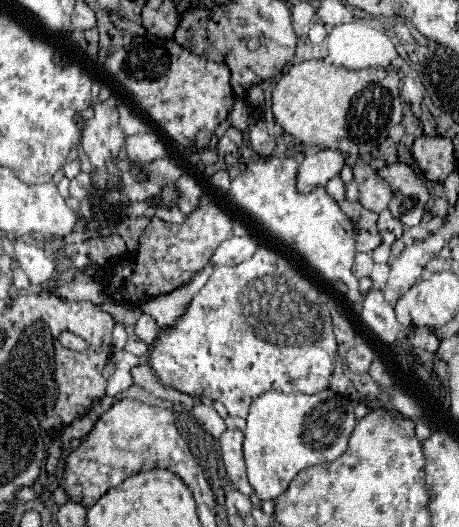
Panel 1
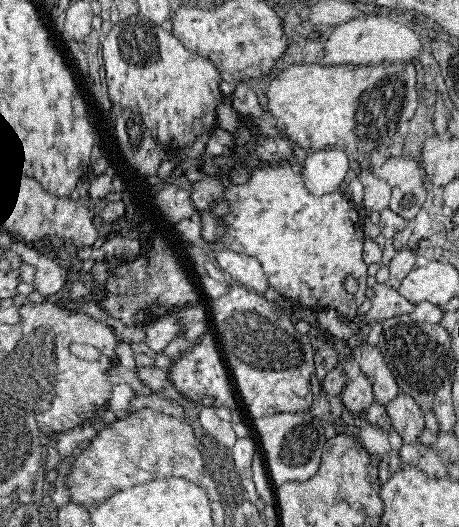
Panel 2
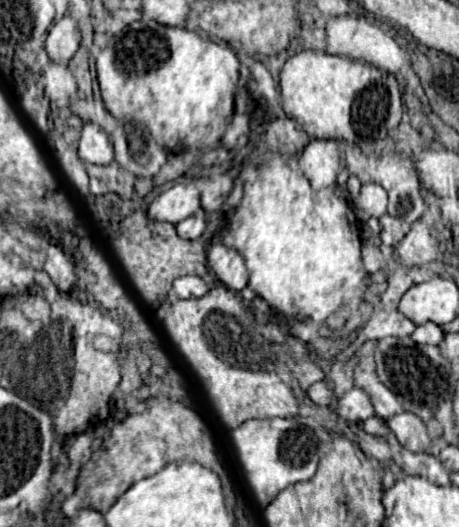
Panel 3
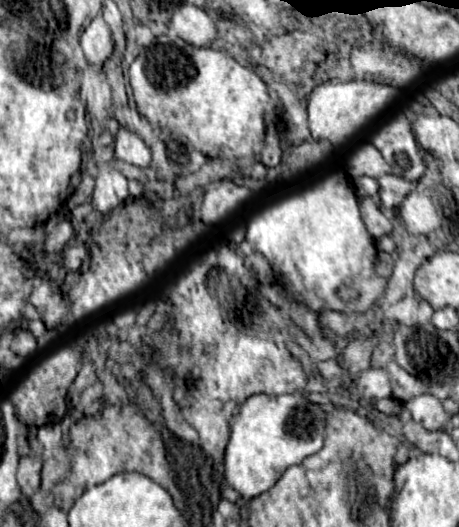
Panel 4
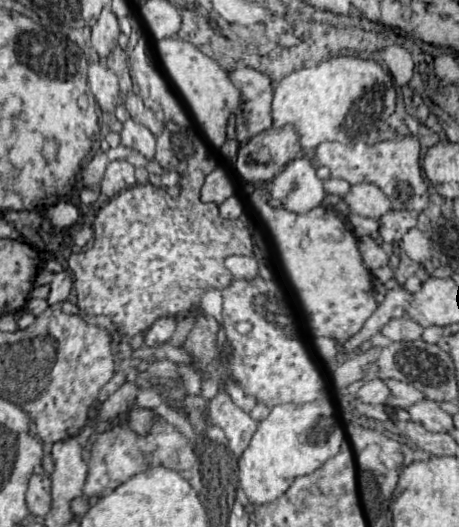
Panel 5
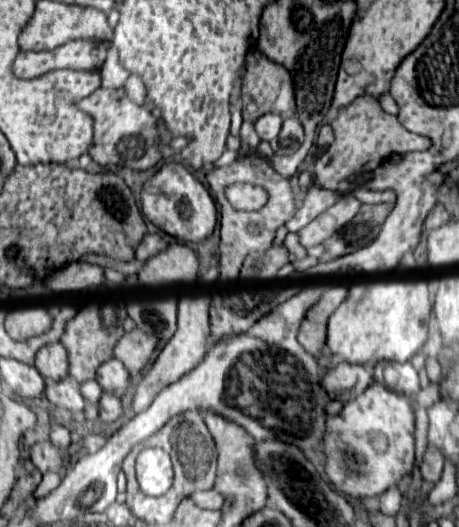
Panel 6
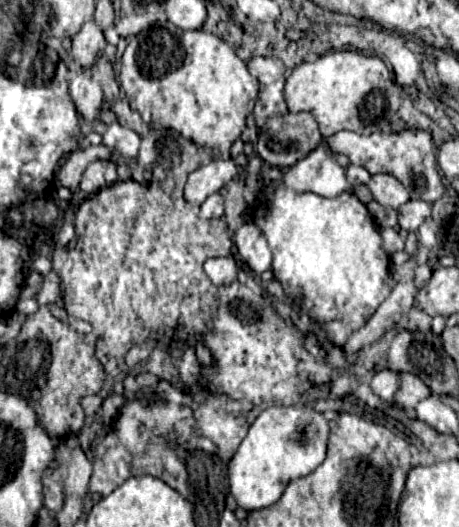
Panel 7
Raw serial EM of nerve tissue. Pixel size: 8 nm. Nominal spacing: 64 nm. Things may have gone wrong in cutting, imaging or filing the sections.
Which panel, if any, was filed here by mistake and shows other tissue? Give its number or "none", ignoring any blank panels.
6

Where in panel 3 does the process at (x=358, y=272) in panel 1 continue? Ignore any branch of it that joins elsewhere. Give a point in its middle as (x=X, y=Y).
(x=374, y=263)

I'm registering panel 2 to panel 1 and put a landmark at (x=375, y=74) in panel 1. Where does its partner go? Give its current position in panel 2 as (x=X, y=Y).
(x=391, y=68)

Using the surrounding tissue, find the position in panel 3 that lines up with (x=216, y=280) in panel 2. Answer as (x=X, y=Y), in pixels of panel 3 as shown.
(x=201, y=279)

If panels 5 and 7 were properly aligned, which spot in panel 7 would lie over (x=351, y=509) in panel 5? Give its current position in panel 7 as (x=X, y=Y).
(x=339, y=518)

